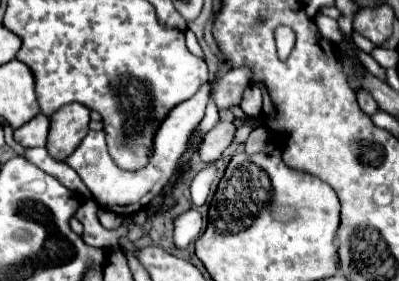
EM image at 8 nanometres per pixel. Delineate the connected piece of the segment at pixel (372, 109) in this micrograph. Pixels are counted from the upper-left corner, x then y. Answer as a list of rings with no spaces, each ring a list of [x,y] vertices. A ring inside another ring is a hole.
[[[358,91],[356,95],[358,95],[358,105],[366,115],[372,117],[380,109],[380,107],[376,107],[376,101],[372,99],[372,95],[368,95],[368,91]]]

